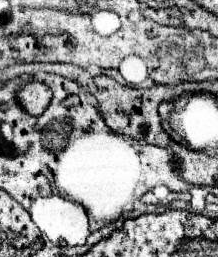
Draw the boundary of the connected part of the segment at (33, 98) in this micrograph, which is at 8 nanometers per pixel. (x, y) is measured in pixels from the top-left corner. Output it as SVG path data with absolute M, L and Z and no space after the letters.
M30 82L18 90L18 102L34 116L42 114L44 108L50 104L50 90L42 82Z

